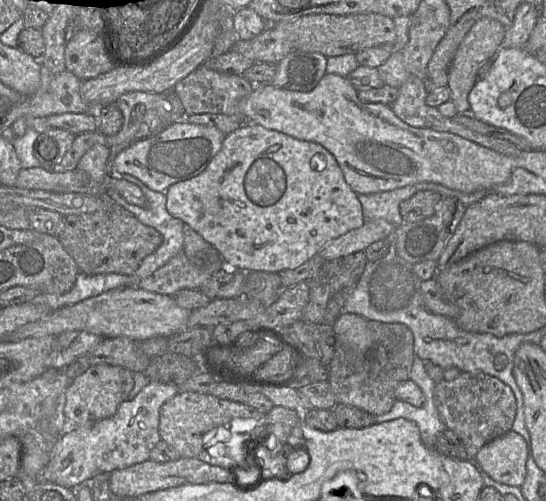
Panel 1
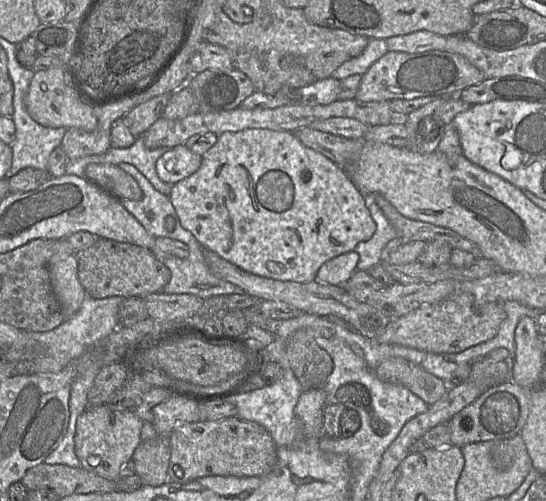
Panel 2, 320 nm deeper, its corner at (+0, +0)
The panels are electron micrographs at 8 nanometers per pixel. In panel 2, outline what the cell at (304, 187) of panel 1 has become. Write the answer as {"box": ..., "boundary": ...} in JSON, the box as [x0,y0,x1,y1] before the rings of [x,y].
{"box":[169,128,376,283],"boundary":[[[249,128],[223,132],[218,135],[217,142],[202,155],[200,168],[172,185],[169,199],[181,225],[191,232],[203,247],[217,253],[246,272],[280,281],[306,283],[315,280],[322,264],[341,254],[353,251],[358,243],[369,240],[376,230],[376,224],[367,208],[367,196],[357,188],[347,173],[320,152],[304,146],[295,134],[289,131]]]}

